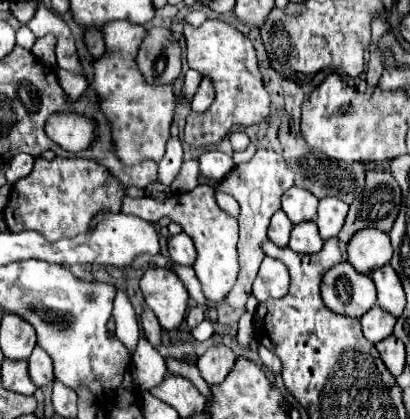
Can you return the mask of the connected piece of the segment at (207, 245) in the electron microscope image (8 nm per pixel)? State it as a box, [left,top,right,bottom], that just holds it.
[123,184,239,304]

